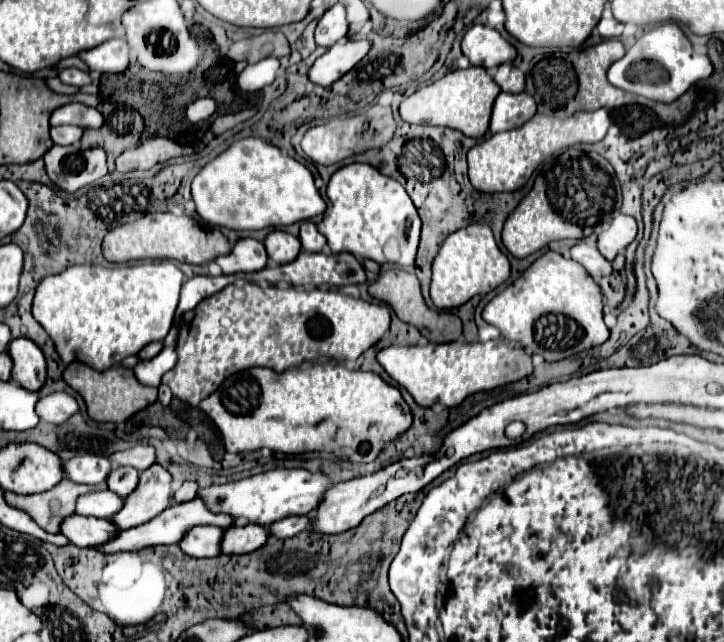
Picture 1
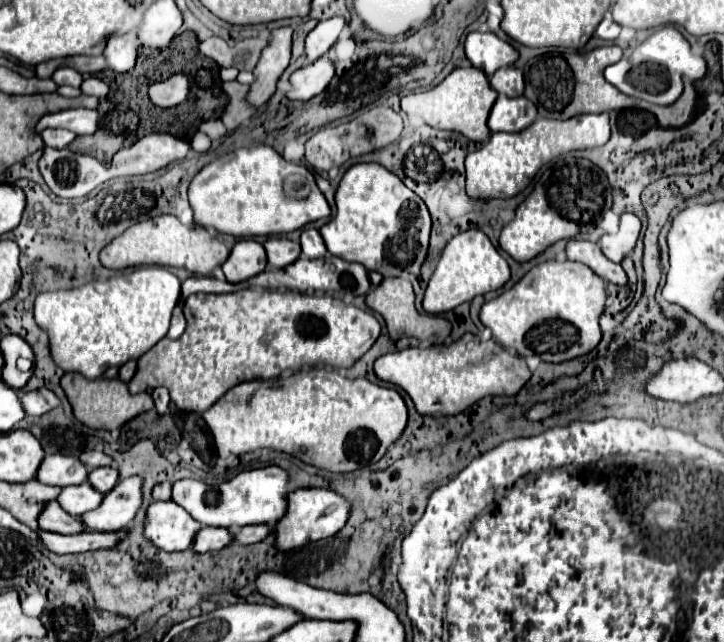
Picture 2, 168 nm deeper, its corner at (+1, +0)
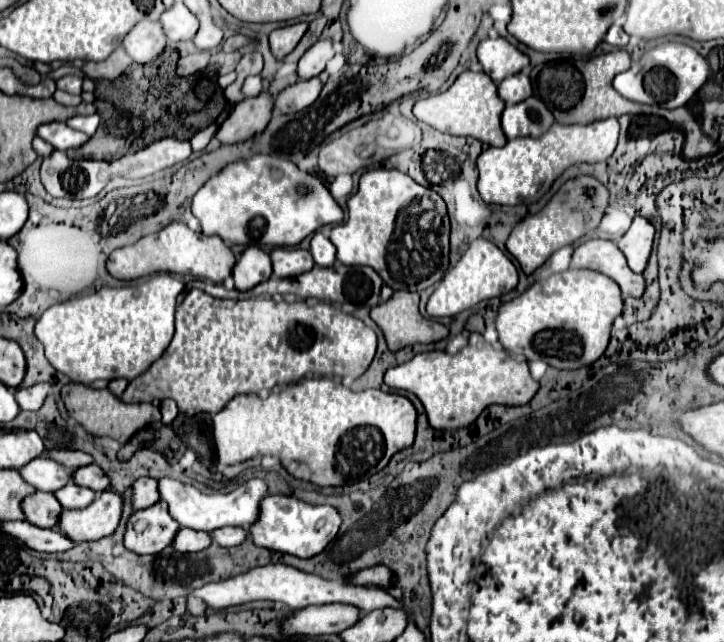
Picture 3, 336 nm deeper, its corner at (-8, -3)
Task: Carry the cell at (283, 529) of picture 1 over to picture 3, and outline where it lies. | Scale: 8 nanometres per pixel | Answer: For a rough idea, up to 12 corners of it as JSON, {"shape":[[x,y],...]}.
{"shape":[[218,528],[210,532],[220,546],[240,546],[246,528]]}

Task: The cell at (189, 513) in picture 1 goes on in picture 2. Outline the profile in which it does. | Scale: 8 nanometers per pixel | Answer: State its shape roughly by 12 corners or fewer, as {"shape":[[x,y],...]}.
{"shape":[[37,531],[51,553],[83,553],[113,547],[123,533],[73,535]]}

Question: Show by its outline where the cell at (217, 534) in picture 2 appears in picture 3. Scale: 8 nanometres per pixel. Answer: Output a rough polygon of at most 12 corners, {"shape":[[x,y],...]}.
{"shape":[[182,528],[174,550],[202,552],[212,544],[208,532]]}

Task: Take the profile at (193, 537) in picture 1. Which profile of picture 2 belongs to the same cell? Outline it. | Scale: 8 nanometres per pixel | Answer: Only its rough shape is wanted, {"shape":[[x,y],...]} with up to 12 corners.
{"shape":[[173,501],[147,507],[143,535],[191,549],[201,525]]}

